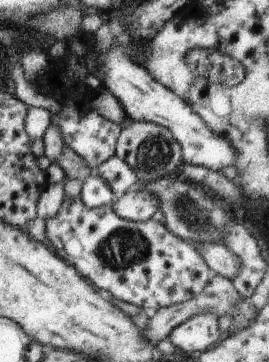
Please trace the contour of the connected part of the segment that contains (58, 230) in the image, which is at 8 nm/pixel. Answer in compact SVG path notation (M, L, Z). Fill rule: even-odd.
M80 196L74 199L64 197L59 210L51 218L45 219L43 225L48 246L84 279L109 292L115 300L141 306L147 313L189 300L201 292L212 276L211 270L195 248L166 230L163 222L152 219L125 220L115 214L111 204L89 208Z

